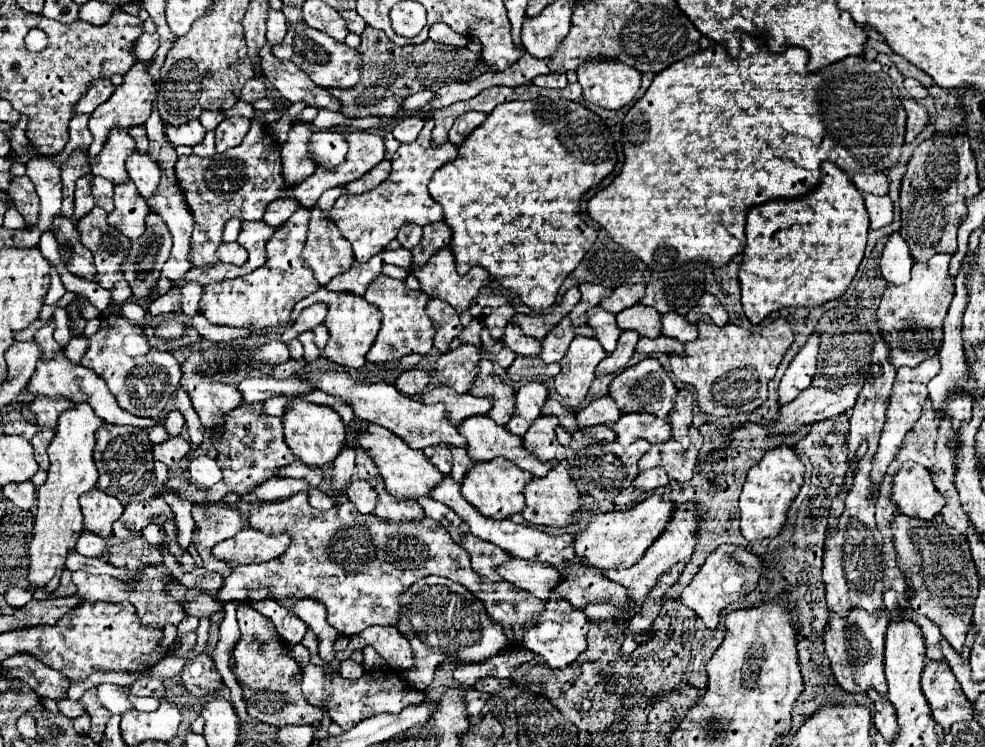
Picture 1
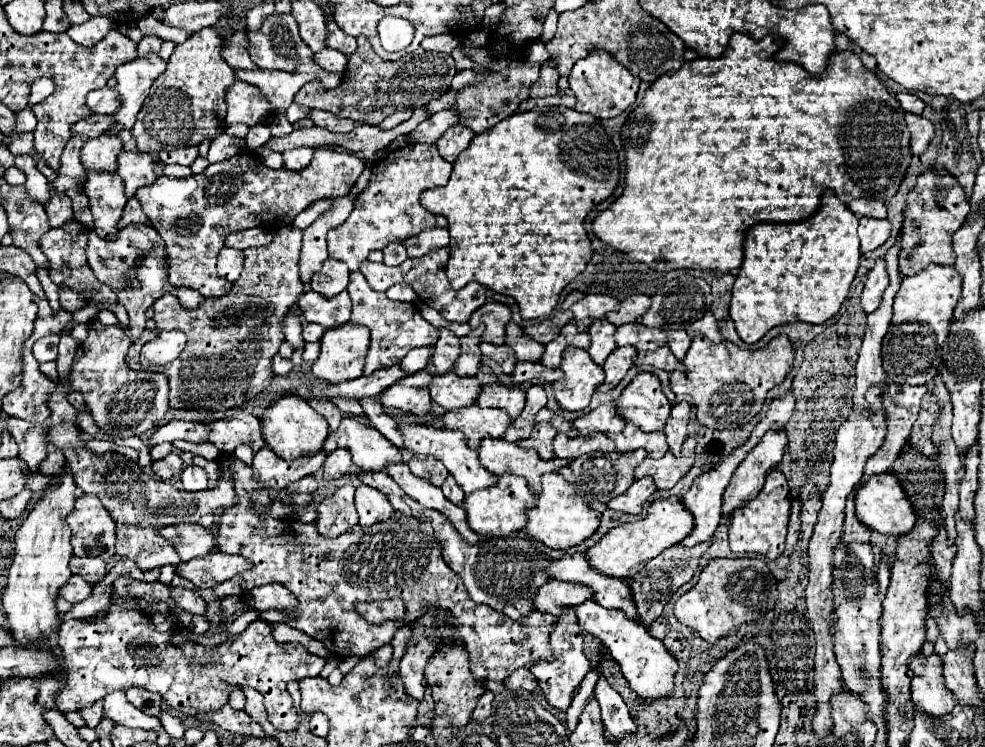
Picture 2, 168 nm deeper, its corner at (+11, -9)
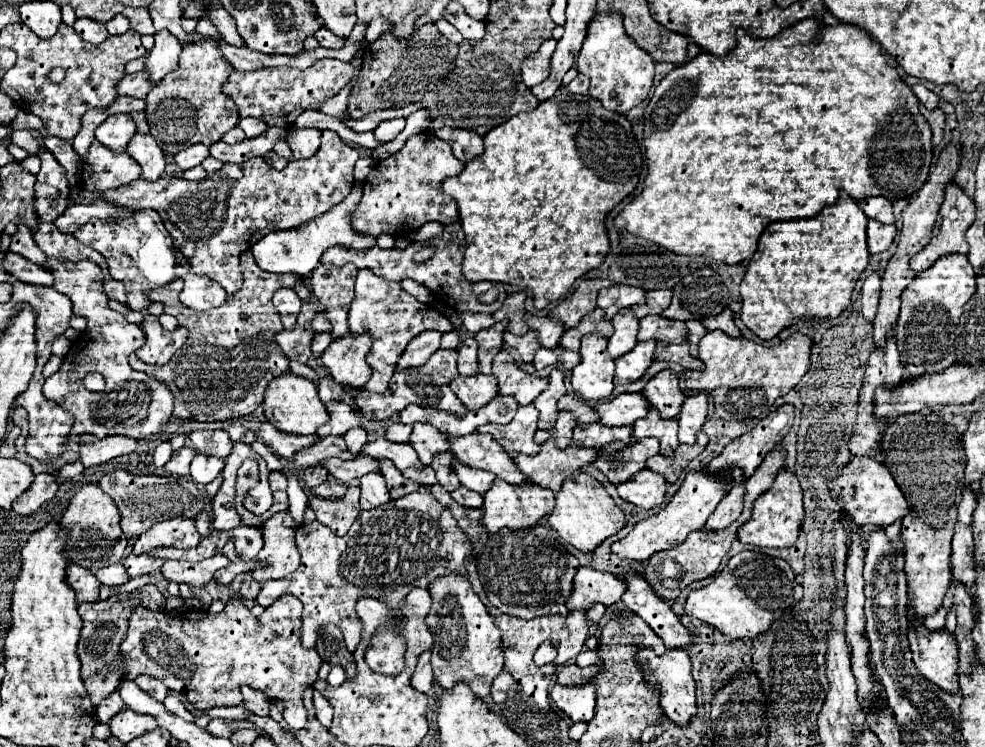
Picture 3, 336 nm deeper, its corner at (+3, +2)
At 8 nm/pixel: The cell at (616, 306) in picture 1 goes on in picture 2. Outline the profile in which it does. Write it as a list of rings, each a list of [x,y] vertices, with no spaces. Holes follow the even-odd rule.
[[[631,295],[621,301],[621,309],[607,313],[605,319],[609,319],[613,325],[623,325],[623,323],[633,323],[637,321],[651,305],[651,299],[647,295]]]

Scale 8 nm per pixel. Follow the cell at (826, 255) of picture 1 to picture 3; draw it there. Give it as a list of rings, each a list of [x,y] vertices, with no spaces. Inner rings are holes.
[[[841,192],[833,206],[813,218],[773,222],[741,282],[741,320],[761,340],[775,338],[797,318],[837,318],[851,302],[851,292],[867,268],[867,218],[849,194]]]

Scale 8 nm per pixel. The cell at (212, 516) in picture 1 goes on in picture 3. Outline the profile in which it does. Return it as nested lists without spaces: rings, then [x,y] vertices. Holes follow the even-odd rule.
[[[169,518],[153,524],[133,544],[133,554],[145,554],[155,548],[193,548],[201,540],[195,522],[189,518]]]

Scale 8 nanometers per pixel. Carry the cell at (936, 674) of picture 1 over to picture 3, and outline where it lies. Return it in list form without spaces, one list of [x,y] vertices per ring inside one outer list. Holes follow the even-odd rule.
[[[909,624],[909,646],[917,670],[945,692],[959,692],[957,674],[957,640],[947,630],[927,630],[923,624]]]

